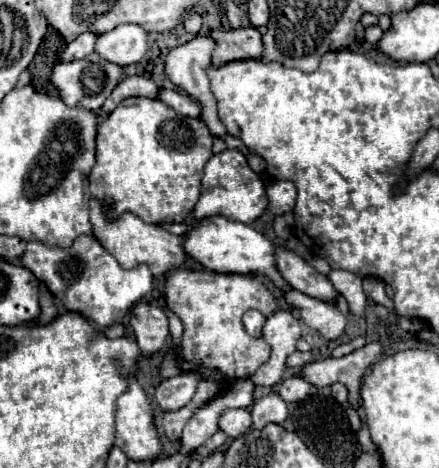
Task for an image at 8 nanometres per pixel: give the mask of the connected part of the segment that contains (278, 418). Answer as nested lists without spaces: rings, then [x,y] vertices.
[[[268,394],[254,402],[252,422],[255,429],[262,430],[270,422],[282,424],[286,418],[288,418],[288,408],[278,394]]]

